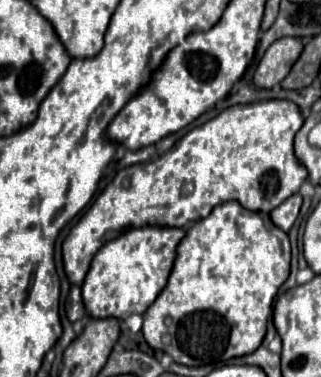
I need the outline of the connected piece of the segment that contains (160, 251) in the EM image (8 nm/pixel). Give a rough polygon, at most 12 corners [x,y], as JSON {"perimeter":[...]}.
{"perimeter":[[184,228],[106,242],[82,284],[94,318],[144,314],[168,282]]}

